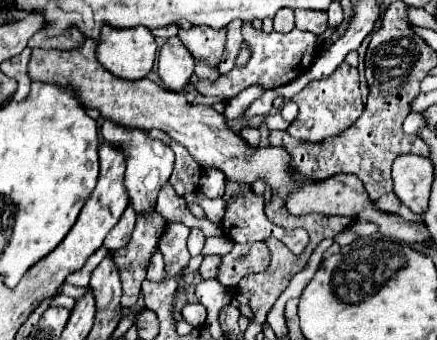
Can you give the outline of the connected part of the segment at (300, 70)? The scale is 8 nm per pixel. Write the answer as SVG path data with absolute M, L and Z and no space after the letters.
M244 22L242 25L242 35L244 42L252 48L252 58L246 66L242 68L232 68L228 74L220 76L214 84L210 84L208 80L200 80L196 76L192 76L192 84L196 86L198 92L202 92L204 96L220 96L220 98L234 98L238 92L242 92L244 88L248 88L250 84L260 84L264 88L278 88L284 86L288 82L292 82L294 78L298 78L298 74L304 74L304 70L308 70L308 66L312 66L316 54L322 48L322 38L318 34L308 34L304 30L292 30L288 34L280 34L280 32L264 32L254 28L250 22Z

